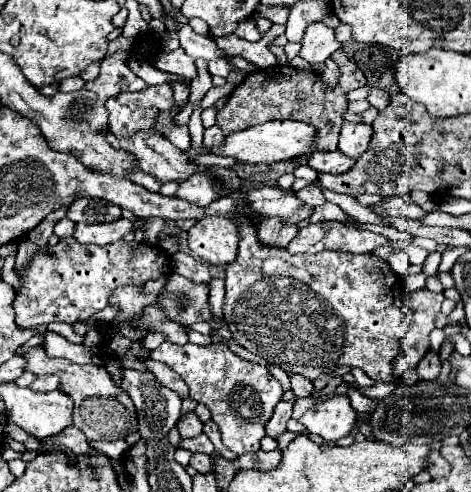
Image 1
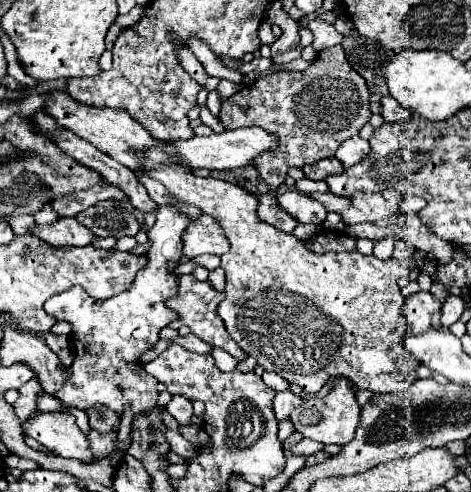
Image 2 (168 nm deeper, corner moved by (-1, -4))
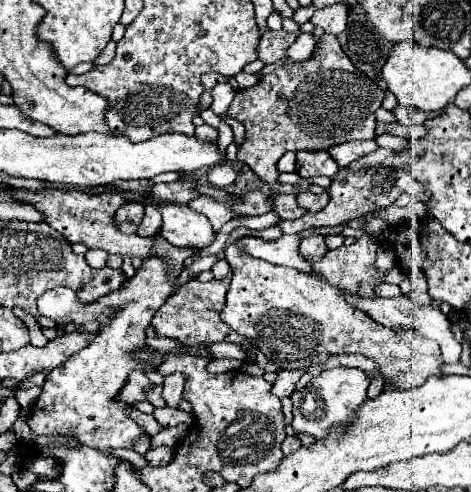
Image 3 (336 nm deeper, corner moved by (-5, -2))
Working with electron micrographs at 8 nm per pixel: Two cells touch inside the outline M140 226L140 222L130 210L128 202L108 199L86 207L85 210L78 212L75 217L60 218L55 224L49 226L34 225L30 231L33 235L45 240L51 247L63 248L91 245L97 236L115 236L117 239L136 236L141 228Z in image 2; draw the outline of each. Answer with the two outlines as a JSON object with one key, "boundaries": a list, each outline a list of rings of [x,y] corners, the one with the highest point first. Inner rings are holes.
{"boundaries":[[[[104,200],[86,207],[75,215],[79,224],[94,232],[97,237],[115,236],[132,237],[138,234],[140,222],[130,210],[128,202],[119,200]]],[[[75,217],[60,218],[55,224],[49,226],[34,225],[30,231],[33,235],[45,240],[53,248],[88,246],[96,240],[94,232],[86,228],[84,224],[79,224]]]]}

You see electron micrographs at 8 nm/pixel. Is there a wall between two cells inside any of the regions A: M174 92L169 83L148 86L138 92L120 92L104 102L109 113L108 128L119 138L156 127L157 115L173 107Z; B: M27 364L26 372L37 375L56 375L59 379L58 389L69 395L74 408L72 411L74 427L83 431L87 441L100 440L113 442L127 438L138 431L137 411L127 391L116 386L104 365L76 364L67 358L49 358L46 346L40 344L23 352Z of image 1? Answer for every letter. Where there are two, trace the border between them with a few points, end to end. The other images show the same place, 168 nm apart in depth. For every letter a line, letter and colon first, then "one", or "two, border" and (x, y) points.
A: one
B: one

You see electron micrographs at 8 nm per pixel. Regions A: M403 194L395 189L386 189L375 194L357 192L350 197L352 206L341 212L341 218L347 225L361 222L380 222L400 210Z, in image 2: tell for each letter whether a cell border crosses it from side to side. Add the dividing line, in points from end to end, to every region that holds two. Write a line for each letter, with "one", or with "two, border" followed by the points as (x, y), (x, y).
A: one

